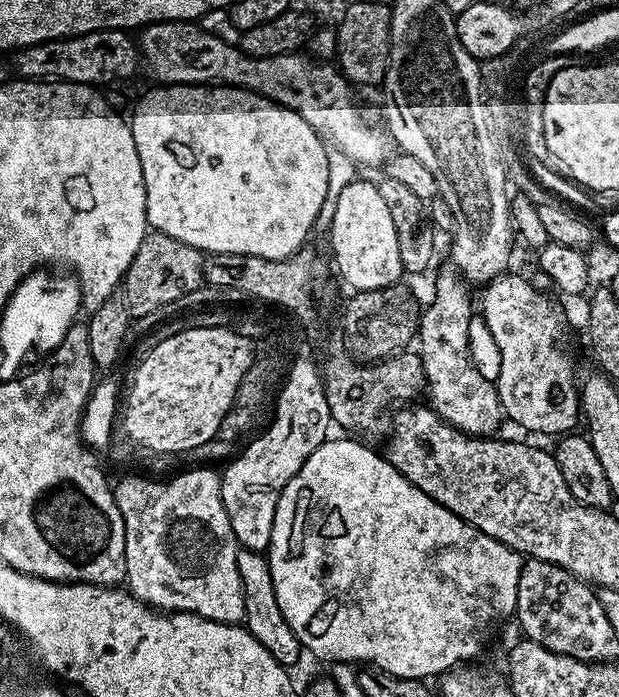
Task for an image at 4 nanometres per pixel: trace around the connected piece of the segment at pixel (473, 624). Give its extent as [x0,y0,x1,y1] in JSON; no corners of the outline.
[267,438,522,681]

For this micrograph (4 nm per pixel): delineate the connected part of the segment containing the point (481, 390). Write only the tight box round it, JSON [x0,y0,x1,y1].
[418,276,502,438]

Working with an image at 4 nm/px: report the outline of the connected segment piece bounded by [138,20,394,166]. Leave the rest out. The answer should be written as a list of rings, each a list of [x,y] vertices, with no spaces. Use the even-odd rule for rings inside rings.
[[[163,20],[157,24],[146,24],[138,32],[138,47],[142,57],[142,64],[145,69],[149,68],[152,71],[152,76],[161,85],[167,86],[169,84],[206,84],[209,86],[231,86],[234,88],[245,88],[251,92],[257,92],[259,96],[265,96],[266,99],[272,100],[275,104],[282,105],[283,108],[289,108],[294,110],[298,114],[302,114],[302,118],[306,118],[306,122],[310,122],[310,126],[314,131],[318,133],[320,139],[327,142],[333,149],[337,148],[344,156],[349,156],[356,164],[377,164],[377,166],[383,166],[387,164],[389,158],[394,154],[394,141],[387,131],[379,123],[372,124],[372,120],[363,112],[362,109],[356,105],[356,96],[353,85],[350,83],[347,76],[340,71],[339,67],[333,66],[332,68],[328,64],[323,64],[320,60],[311,60],[310,57],[304,56],[305,54],[297,54],[291,52],[290,54],[282,54],[278,58],[254,58],[253,56],[247,56],[239,46],[231,44],[230,42],[222,42],[222,38],[214,38],[214,34],[210,34],[205,28],[201,28],[199,23],[189,22],[187,20]]]

